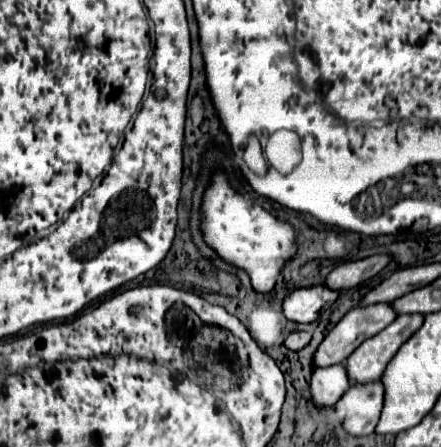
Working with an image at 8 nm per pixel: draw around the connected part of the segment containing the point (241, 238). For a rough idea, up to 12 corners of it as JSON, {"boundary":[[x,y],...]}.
{"boundary":[[217,168],[201,198],[203,242],[271,292],[297,230]]}

